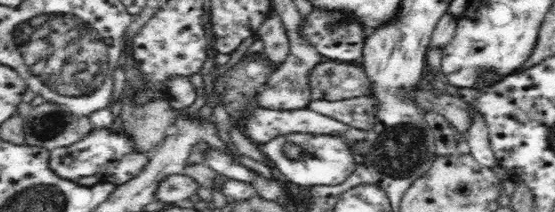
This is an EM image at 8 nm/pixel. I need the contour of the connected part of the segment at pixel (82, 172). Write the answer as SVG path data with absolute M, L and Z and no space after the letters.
M95 127L78 143L50 150L50 169L56 175L73 181L83 176L96 176L100 183L124 184L140 174L148 162L150 162L149 153L134 149L134 142L125 132L111 132Z

